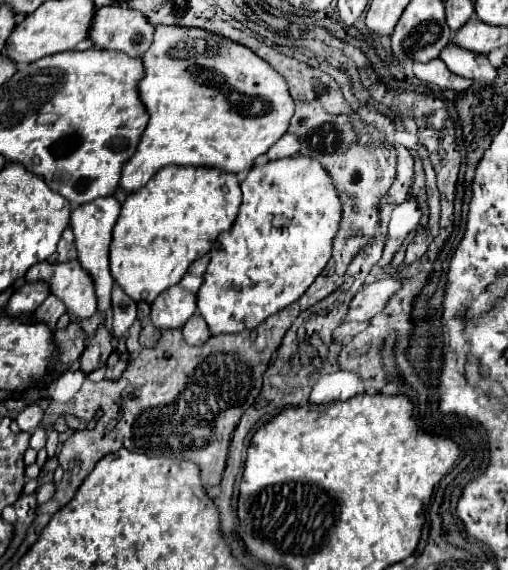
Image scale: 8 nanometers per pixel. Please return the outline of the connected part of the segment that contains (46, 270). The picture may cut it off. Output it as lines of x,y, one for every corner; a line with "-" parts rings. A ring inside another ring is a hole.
41,261
25,273
27,283
49,283
49,293
57,295
67,307
69,315
77,319
89,319
97,311
97,299
93,281
81,269
79,261
71,263
49,263

